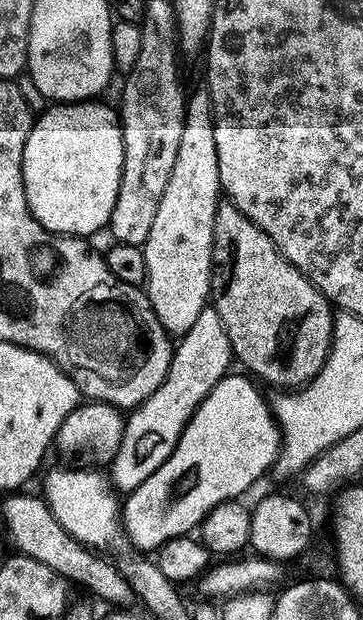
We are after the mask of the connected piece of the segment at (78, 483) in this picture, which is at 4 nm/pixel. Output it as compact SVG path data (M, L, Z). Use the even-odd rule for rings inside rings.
M91 467L51 469L43 481L42 496L69 535L92 551L111 549L125 534L121 524L121 501L110 480Z

